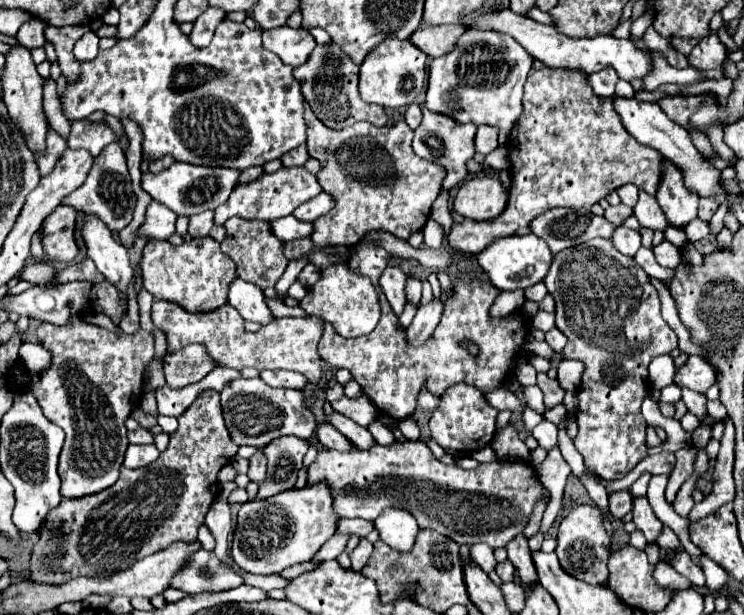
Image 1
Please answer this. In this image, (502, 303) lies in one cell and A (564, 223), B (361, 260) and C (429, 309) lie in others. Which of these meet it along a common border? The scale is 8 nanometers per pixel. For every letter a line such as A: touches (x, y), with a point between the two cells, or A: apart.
A: apart
B: touches (502, 315)
C: apart

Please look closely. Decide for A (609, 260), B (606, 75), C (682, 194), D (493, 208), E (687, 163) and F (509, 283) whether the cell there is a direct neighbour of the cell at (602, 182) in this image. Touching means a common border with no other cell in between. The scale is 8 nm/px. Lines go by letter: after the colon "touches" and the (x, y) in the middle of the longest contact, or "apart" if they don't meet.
A: apart
B: touches (593, 89)
C: touches (660, 176)
D: touches (492, 217)
E: touches (630, 133)
F: touches (492, 241)

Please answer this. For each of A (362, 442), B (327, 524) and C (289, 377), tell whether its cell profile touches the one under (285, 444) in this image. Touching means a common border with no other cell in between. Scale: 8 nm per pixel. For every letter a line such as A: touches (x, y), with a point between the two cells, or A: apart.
A: apart
B: touches (273, 495)
C: apart

